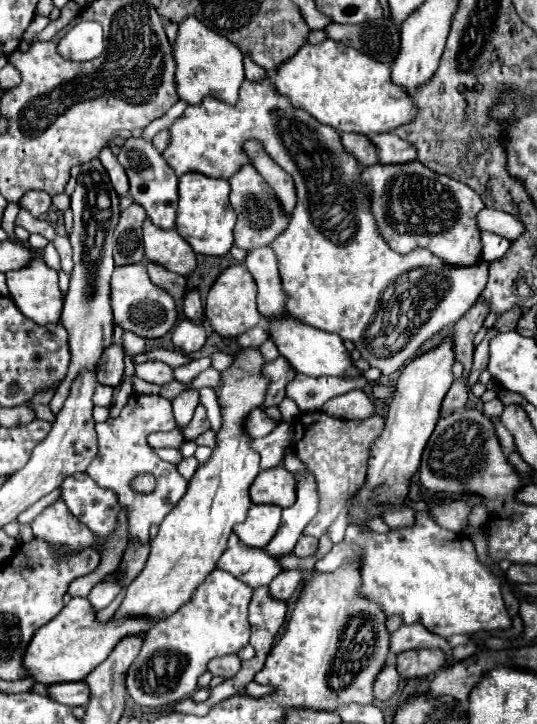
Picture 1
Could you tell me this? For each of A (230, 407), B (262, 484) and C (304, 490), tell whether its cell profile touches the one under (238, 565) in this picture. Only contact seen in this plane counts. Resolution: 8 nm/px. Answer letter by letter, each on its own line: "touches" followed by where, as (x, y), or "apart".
A: touches (225, 549)
B: apart
C: touches (269, 555)

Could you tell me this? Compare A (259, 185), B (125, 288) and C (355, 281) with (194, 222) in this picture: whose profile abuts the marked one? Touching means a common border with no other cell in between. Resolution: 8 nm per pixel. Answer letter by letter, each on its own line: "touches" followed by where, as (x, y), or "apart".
A: touches (233, 210)
B: apart
C: touches (204, 175)

